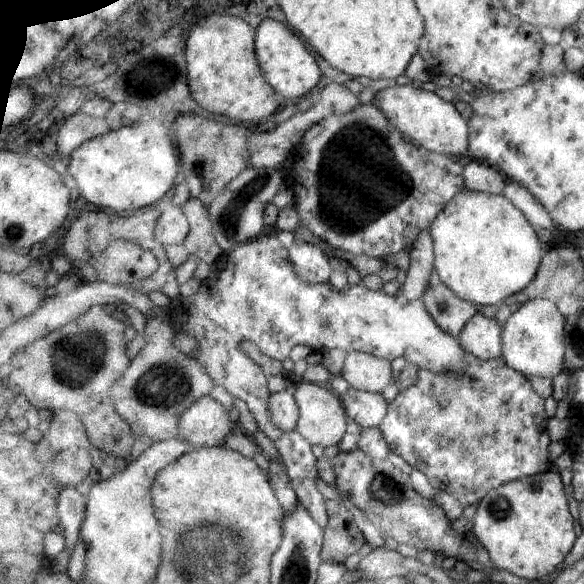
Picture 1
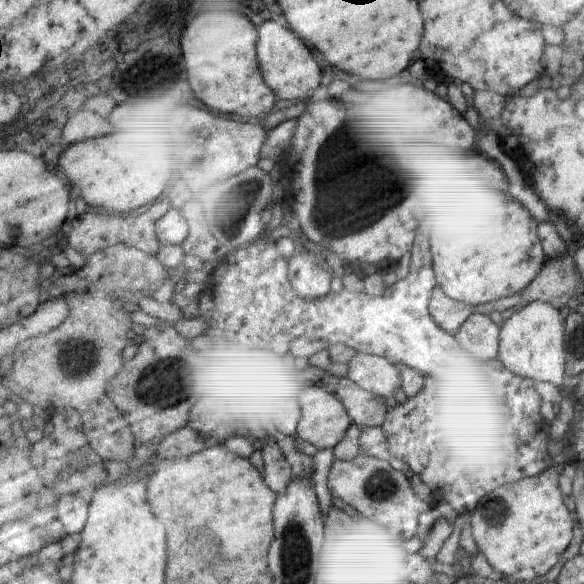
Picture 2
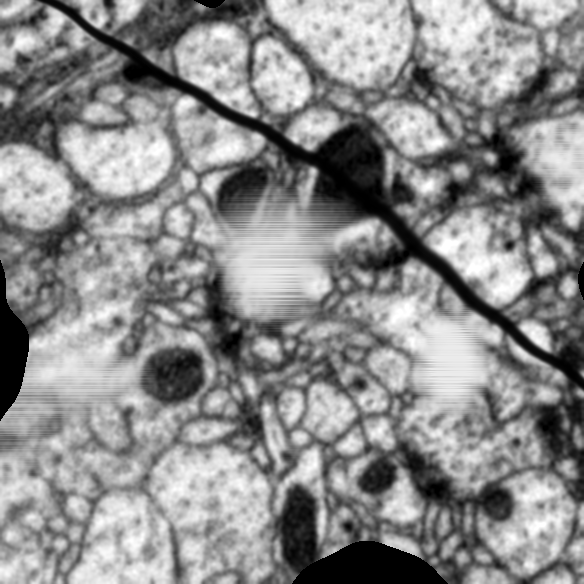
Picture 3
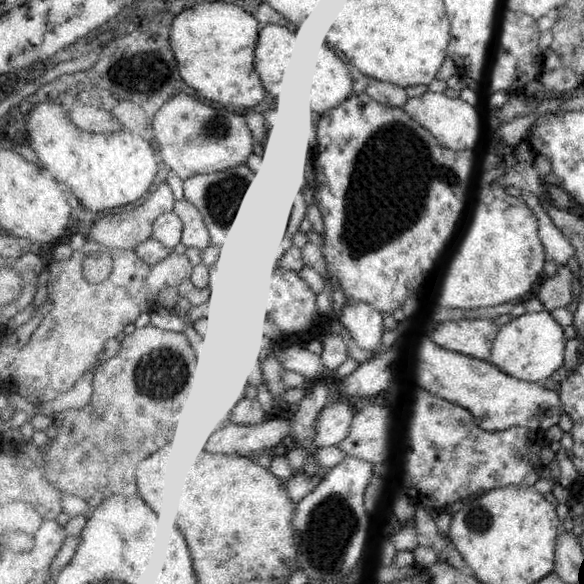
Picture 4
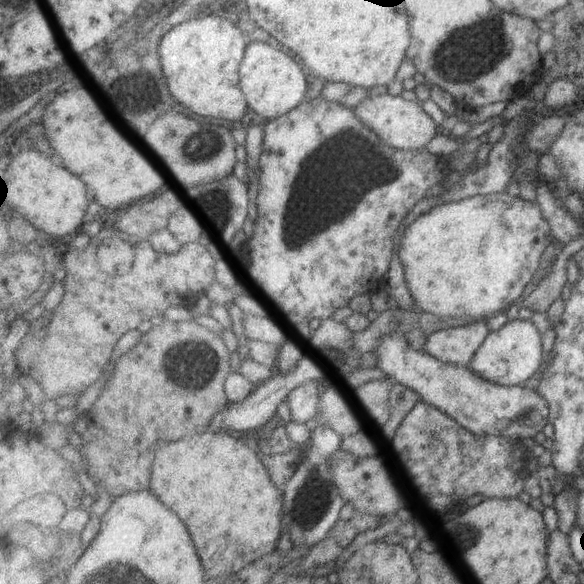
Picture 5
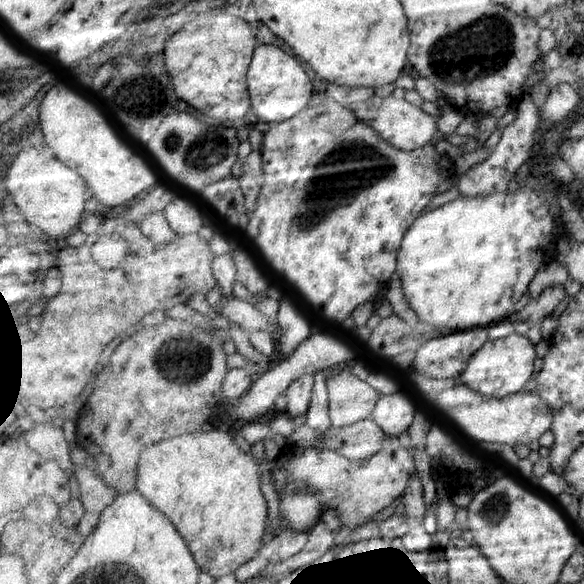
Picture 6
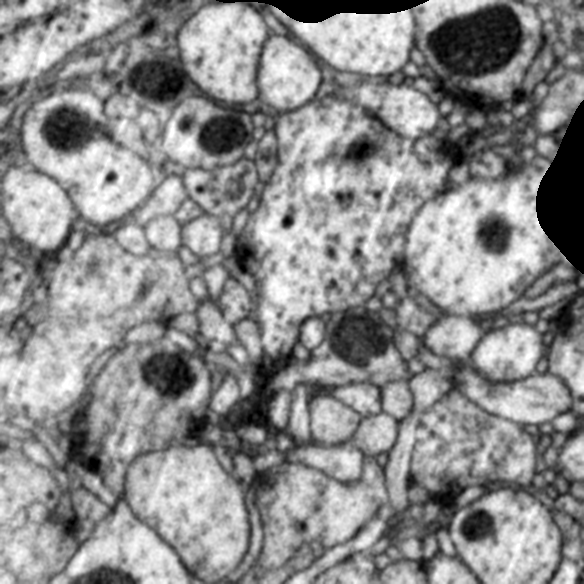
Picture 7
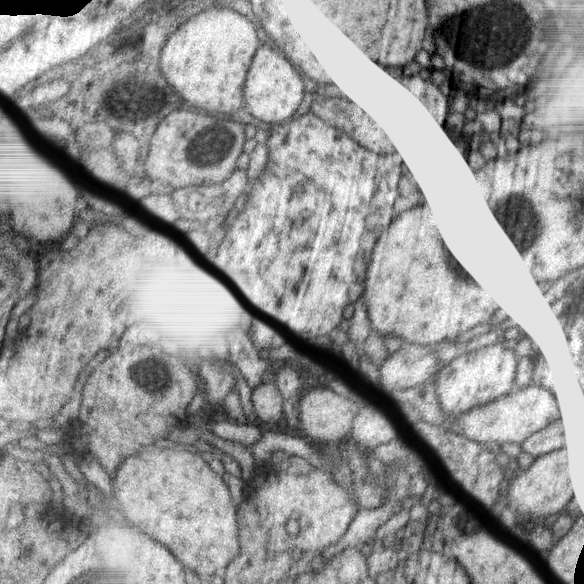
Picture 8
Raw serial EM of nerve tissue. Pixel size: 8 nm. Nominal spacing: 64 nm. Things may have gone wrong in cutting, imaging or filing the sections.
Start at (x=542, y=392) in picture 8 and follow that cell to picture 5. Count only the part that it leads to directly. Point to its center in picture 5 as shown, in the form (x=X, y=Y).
(x=521, y=412)

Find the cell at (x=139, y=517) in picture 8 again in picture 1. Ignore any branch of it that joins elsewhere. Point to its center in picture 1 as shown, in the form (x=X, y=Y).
(x=223, y=521)

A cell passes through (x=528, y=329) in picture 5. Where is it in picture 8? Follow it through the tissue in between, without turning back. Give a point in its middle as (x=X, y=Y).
(x=475, y=379)

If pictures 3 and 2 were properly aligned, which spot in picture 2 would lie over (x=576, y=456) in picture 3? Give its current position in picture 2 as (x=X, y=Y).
(x=568, y=468)

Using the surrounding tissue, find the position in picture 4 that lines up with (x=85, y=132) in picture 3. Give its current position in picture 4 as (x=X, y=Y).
(x=71, y=138)

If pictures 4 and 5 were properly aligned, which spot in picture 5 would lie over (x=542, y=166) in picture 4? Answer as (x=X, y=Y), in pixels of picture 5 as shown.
(x=542, y=170)

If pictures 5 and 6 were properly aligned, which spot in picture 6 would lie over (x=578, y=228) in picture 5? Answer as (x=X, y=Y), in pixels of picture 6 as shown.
(x=577, y=231)

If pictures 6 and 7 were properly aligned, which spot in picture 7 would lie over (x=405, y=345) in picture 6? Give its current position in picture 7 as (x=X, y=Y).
(x=424, y=324)

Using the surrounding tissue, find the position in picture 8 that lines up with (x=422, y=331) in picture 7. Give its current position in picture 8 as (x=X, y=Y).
(x=384, y=364)

